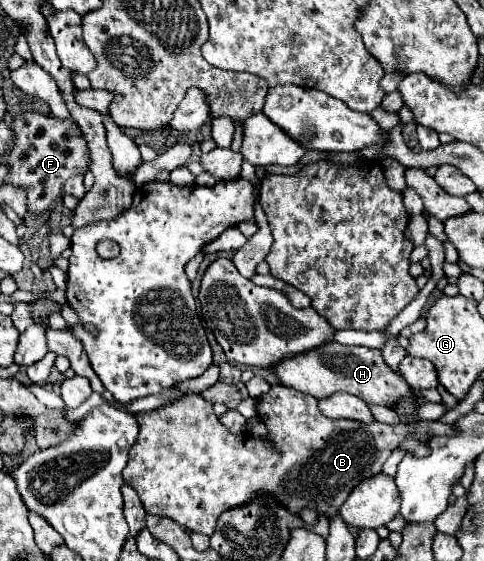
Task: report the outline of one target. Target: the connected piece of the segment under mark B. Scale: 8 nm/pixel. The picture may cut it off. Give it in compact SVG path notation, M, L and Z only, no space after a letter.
M273 387L271 391L267 391L265 395L261 395L261 397L257 399L257 417L265 423L265 427L267 427L267 431L269 431L269 441L273 443L275 449L271 449L271 447L267 445L267 441L255 439L255 437L251 437L251 435L247 435L247 433L245 433L245 435L233 435L233 433L229 433L227 427L223 427L223 425L219 423L219 419L215 417L213 405L207 403L201 395L189 395L185 401L181 401L181 403L177 403L177 405L171 405L171 407L167 407L167 409L153 409L153 411L147 411L147 413L139 413L139 415L137 415L137 421L139 421L139 437L137 437L137 441L133 443L131 451L129 451L129 463L127 463L127 467L123 469L123 479L125 479L125 483L129 483L129 485L139 493L139 499L141 499L145 511L151 513L151 515L171 517L173 521L177 521L177 523L189 527L191 531L211 535L213 529L215 529L217 517L219 517L227 507L237 507L239 503L247 503L247 499L253 499L257 491L265 491L265 493L275 495L279 503L285 503L291 513L299 513L303 507L309 507L309 509L313 509L313 511L321 511L321 513L325 513L327 517L331 517L331 515L337 513L337 509L343 505L343 501L349 497L349 493L353 491L355 485L359 485L363 479L367 479L367 477L371 477L371 475L375 475L375 473L379 473L379 471L383 469L385 459L391 455L391 451L393 451L403 439L415 435L415 439L427 441L427 439L431 439L433 435L443 435L443 433L453 431L451 425L443 425L443 423L439 423L439 421L419 421L419 423L415 423L415 425L405 425L405 423L403 423L403 425L385 425L385 423L379 423L379 421L377 421L377 423L371 423L371 425L367 425L367 423L363 425L363 423L359 423L359 421L349 421L349 419L329 419L329 417L325 417L325 415L319 411L319 407L317 407L319 401L317 401L313 395L303 395L303 393L297 393L297 391L293 391L293 393L289 393L289 391L283 393L283 391L279 391L279 389L285 389L285 387Z

